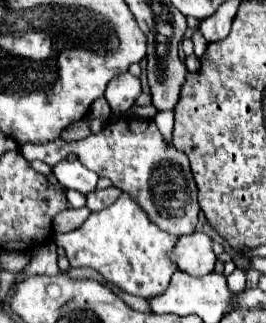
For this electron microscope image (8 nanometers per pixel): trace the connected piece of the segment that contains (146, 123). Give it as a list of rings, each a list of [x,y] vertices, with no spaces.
[[[121,118],[117,122],[109,122],[99,134],[91,134],[85,140],[63,142],[59,138],[49,144],[25,144],[19,148],[19,152],[27,160],[41,160],[51,168],[69,154],[75,154],[83,166],[99,176],[109,178],[121,192],[131,194],[151,222],[155,222],[161,230],[175,236],[195,232],[201,208],[197,202],[197,184],[193,180],[189,160],[183,152],[175,150],[173,144],[163,140],[153,120]]]

